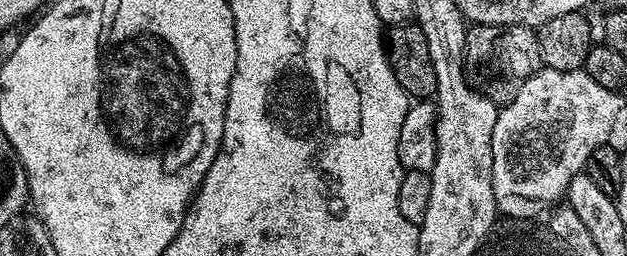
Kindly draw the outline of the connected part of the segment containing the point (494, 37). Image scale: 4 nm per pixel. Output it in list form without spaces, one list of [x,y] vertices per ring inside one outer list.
[[[477,26],[467,32],[465,66],[483,95],[496,104],[506,104],[517,96],[521,84],[543,66],[539,35],[529,26]]]

